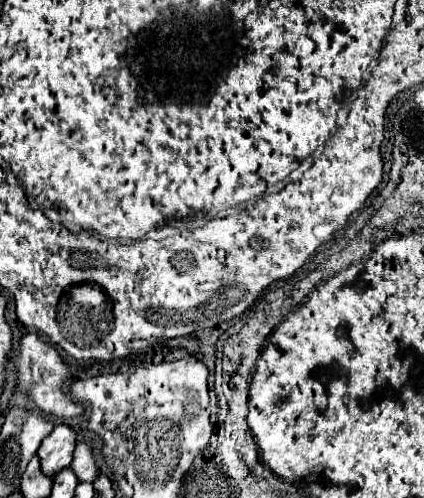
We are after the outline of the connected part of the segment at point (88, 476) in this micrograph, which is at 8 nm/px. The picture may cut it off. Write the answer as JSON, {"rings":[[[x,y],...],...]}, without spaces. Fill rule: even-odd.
{"rings":[[[78,444],[76,448],[76,458],[74,458],[74,474],[78,476],[80,482],[92,482],[96,478],[96,464],[94,464],[94,456],[90,446],[86,444]]]}

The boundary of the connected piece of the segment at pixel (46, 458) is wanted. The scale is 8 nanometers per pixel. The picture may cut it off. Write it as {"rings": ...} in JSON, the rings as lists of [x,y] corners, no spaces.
{"rings":[[[66,424],[54,426],[52,434],[48,434],[48,438],[38,448],[38,458],[40,458],[42,472],[52,478],[60,470],[68,468],[70,462],[72,462],[74,446],[76,446],[74,430]]]}

